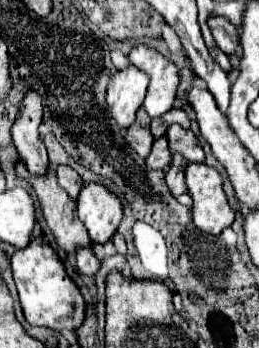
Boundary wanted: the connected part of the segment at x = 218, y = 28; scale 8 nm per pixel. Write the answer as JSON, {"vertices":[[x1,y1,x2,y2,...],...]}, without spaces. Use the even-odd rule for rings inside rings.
{"vertices":[[210,19,210,29,212,29,216,45,226,55,238,53,238,49,240,49,240,33,232,23,228,23,226,19]]}

